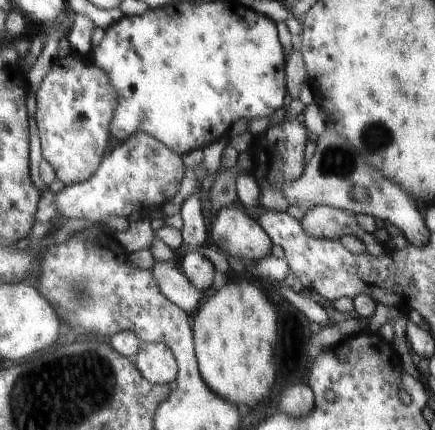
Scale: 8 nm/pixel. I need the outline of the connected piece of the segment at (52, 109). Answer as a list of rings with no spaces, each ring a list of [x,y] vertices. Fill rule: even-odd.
[[[76,51],[66,57],[57,57],[47,77],[38,91],[39,110],[37,123],[41,135],[43,157],[58,171],[58,178],[66,186],[89,181],[99,170],[100,161],[104,161],[104,153],[108,149],[110,125],[115,119],[116,108],[121,104],[119,91],[115,83],[99,66],[91,63],[90,57],[84,57]]]

